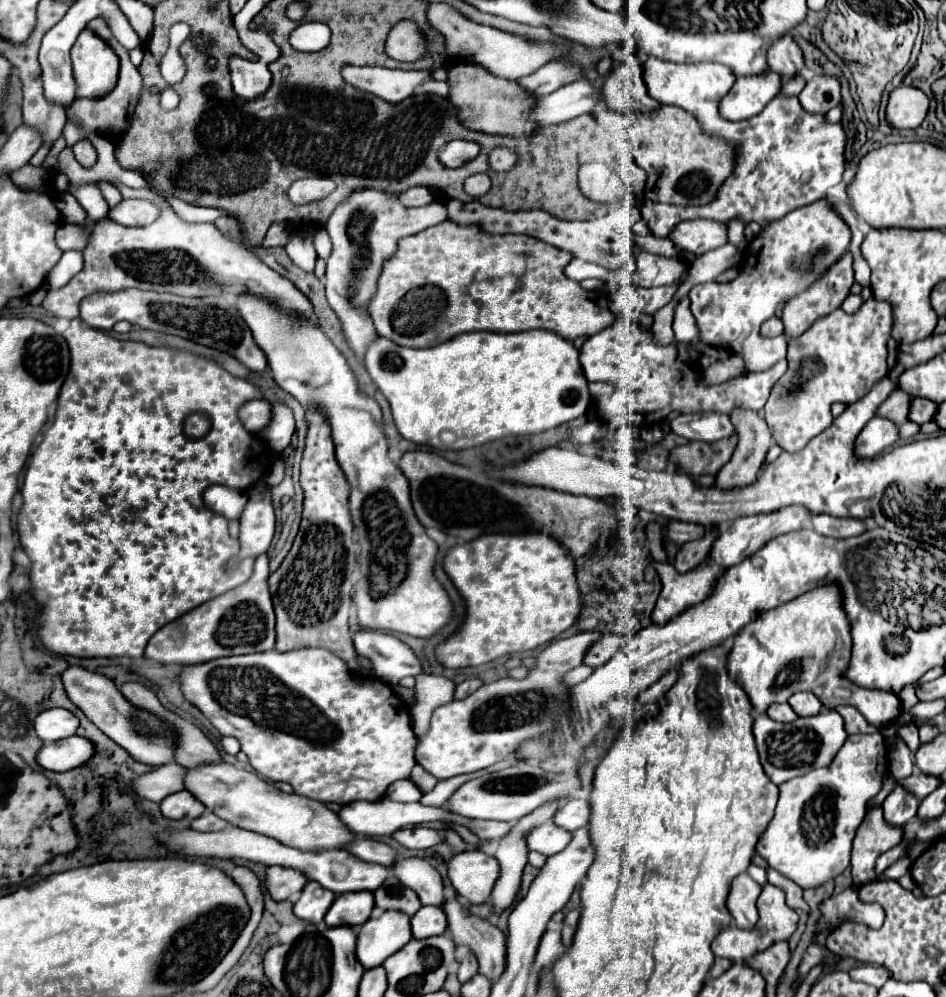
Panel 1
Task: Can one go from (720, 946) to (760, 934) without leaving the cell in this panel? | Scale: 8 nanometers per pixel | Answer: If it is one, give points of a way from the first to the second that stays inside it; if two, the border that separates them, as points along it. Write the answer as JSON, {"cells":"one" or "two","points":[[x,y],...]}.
{"cells":"one","points":[[739,946]]}

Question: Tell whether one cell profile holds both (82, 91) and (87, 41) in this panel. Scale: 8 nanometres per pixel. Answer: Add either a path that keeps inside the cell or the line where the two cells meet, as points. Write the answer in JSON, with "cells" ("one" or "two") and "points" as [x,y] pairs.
{"cells":"one","points":[[97,78]]}

